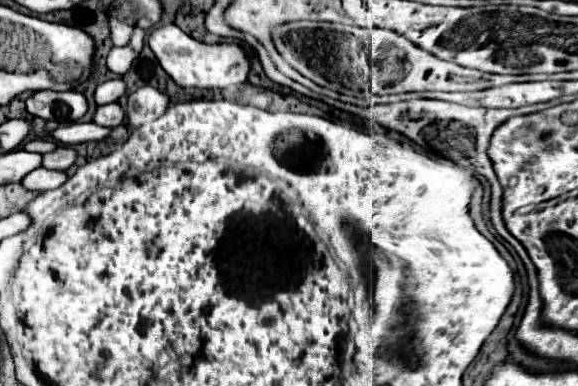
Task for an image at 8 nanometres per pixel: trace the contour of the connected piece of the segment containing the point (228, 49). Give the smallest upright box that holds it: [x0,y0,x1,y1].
[148,24,250,88]

